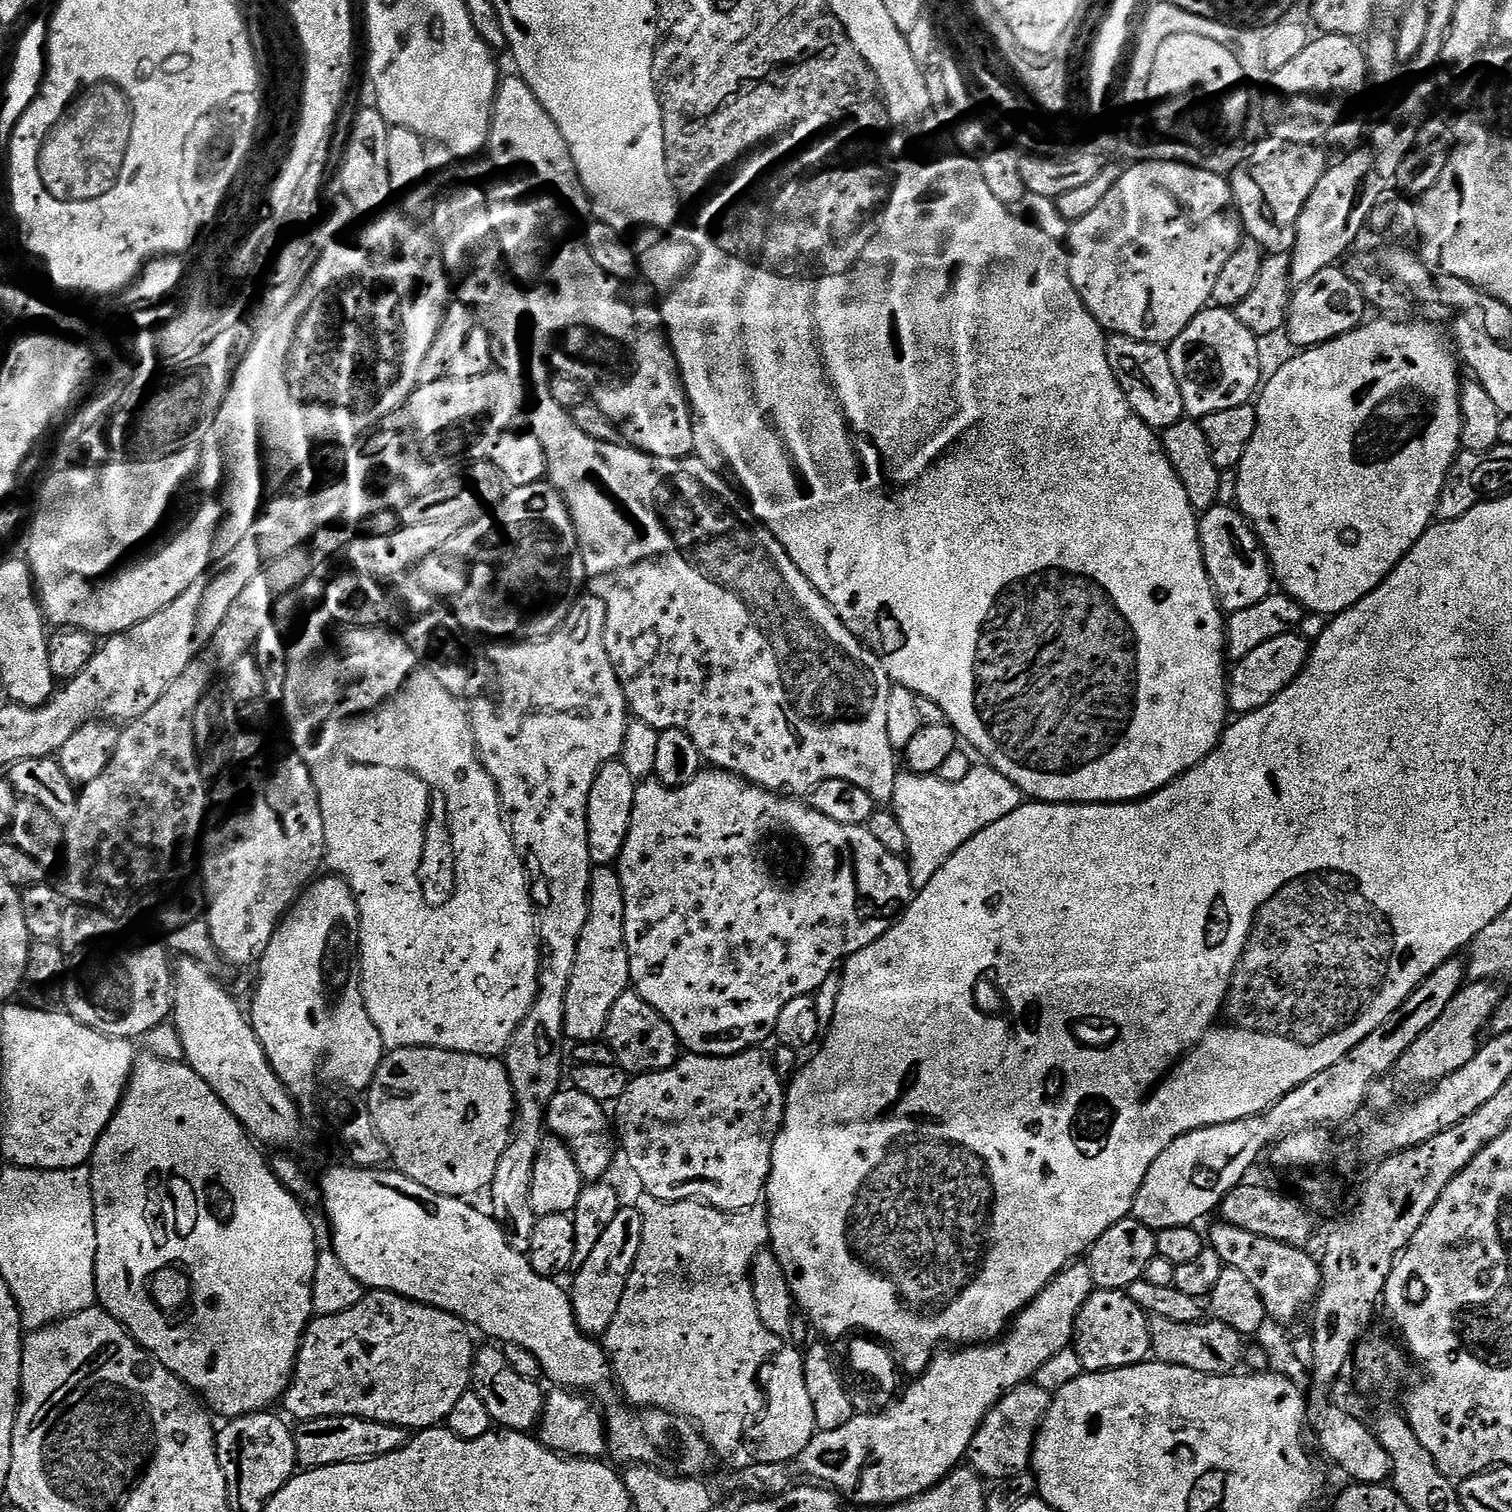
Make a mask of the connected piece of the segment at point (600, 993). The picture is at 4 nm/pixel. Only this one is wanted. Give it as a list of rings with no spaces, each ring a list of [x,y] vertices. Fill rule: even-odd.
[[[596,866],[592,869],[592,877],[590,878],[590,894],[588,895],[588,917],[586,918],[586,926],[582,926],[582,938],[578,942],[578,954],[576,955],[576,965],[572,971],[572,977],[568,983],[566,992],[566,1002],[564,1003],[564,1035],[569,1041],[576,1044],[590,1044],[599,1041],[601,1037],[608,1031],[608,1019],[611,1011],[614,1010],[614,1004],[622,998],[624,992],[629,991],[632,979],[630,978],[630,958],[626,950],[626,902],[622,894],[622,882],[620,881],[619,871],[612,866]]]

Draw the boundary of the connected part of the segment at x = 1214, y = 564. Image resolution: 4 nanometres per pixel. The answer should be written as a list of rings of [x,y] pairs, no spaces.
[[[1221,502],[1199,517],[1200,545],[1206,570],[1210,574],[1212,591],[1216,593],[1221,609],[1231,614],[1247,610],[1250,606],[1258,606],[1262,598],[1273,595],[1274,577],[1272,563],[1252,529],[1251,520],[1244,517],[1239,508],[1227,508],[1226,504]]]

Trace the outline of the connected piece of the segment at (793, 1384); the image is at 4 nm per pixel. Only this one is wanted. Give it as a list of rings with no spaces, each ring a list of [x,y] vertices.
[[[784,1346],[759,1370],[757,1380],[764,1395],[764,1409],[746,1434],[752,1460],[757,1464],[782,1463],[796,1458],[818,1430],[813,1400],[805,1380],[804,1357],[801,1349]]]

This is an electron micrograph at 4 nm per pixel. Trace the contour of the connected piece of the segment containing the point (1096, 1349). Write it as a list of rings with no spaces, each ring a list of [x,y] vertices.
[[[1093,1291],[1076,1319],[1074,1349],[1081,1359],[1084,1372],[1105,1372],[1143,1364],[1152,1350],[1150,1316],[1131,1300],[1127,1291]]]

